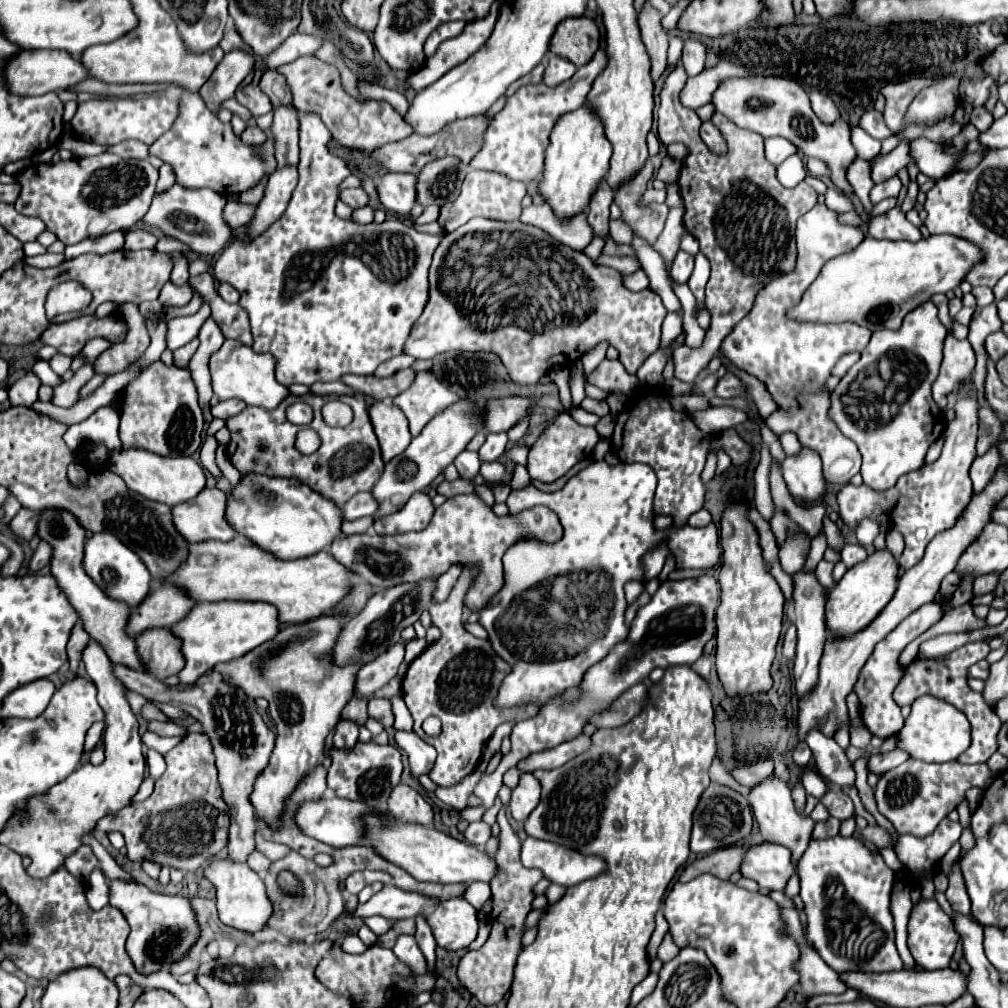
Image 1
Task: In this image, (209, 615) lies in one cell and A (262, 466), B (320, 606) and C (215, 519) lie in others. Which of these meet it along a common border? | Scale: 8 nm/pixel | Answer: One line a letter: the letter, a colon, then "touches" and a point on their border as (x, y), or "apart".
A: apart
B: touches (247, 600)
C: apart

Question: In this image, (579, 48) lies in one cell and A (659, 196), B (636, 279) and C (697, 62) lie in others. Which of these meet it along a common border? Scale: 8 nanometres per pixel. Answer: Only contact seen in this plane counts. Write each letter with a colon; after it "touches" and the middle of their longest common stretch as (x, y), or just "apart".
A: apart
B: apart
C: apart

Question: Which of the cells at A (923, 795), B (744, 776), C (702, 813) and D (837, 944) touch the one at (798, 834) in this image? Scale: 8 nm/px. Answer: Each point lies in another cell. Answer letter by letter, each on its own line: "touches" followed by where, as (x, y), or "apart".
A: apart
B: touches (761, 780)
C: touches (751, 811)
D: touches (805, 849)

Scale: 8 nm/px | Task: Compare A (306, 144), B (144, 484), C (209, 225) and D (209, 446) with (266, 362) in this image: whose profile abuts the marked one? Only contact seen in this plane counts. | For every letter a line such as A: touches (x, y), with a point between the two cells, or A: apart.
A: touches (275, 365)
B: apart
C: apart
D: apart

